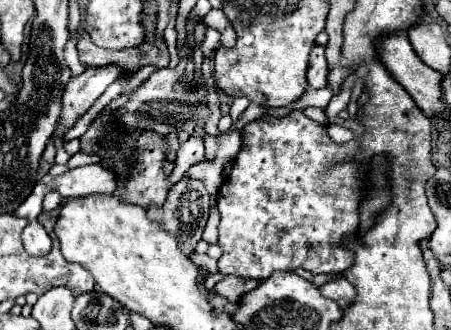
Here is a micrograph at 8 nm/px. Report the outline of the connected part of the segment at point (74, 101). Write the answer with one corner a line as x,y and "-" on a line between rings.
105,65
105,67
87,67
81,75
71,77
61,97
63,99
61,123
65,125
65,129
69,129
119,75
121,75
119,65

